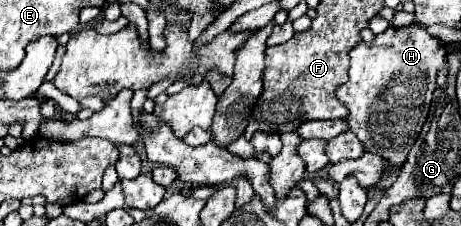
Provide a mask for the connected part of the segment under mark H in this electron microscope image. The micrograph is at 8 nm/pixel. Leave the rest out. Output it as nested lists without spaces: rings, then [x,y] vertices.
[[[417,25],[399,29],[389,27],[385,33],[377,35],[371,43],[359,43],[349,55],[351,55],[349,79],[335,91],[337,99],[349,109],[349,115],[345,117],[347,127],[359,137],[367,153],[375,153],[385,159],[387,163],[385,171],[401,167],[407,161],[407,155],[427,119],[433,89],[437,87],[435,75],[445,65],[445,45]]]

